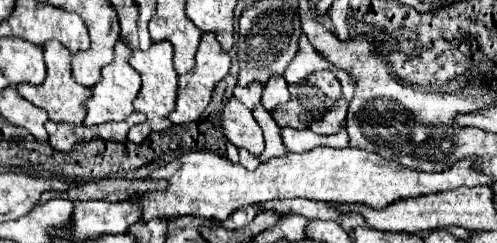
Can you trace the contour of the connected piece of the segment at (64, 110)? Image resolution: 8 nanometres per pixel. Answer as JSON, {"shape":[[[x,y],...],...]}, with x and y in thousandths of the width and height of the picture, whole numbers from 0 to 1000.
{"shape":[[[111,165],[95,173],[87,189],[87,214],[91,214],[91,263],[95,263],[95,321],[91,321],[91,346],[78,346],[78,354],[62,354],[62,346],[42,346],[34,354],[34,379],[58,412],[62,428],[95,453],[99,469],[99,494],[107,502],[139,502],[139,510],[163,510],[167,486],[171,486],[171,461],[175,461],[175,436],[171,436],[171,412],[183,395],[183,370],[155,346],[143,313],[143,222]]]}

